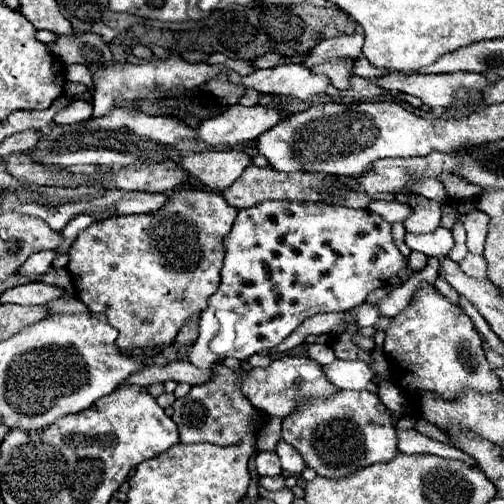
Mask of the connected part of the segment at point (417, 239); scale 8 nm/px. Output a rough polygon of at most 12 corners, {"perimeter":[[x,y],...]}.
{"perimeter":[[442,226],[430,234],[410,234],[410,250],[444,258],[454,246],[452,232]]}

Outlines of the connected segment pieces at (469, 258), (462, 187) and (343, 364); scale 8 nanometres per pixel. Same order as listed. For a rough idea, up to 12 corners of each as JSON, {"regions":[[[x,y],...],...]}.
{"regions":[[[467,253],[460,268],[468,276],[487,278],[482,255]],[[458,174],[440,180],[456,202],[478,198],[482,186],[464,182]],[[334,360],[326,378],[343,390],[363,390],[372,370],[362,360]]]}

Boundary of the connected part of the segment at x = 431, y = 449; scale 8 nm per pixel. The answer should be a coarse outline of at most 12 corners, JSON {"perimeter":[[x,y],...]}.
{"perimeter":[[398,430],[404,454],[456,458],[470,466],[476,460],[462,450],[436,442],[418,430]]}

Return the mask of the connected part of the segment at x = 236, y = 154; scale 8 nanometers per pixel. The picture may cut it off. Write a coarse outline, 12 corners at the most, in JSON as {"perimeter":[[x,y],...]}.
{"perimeter":[[242,150],[188,154],[182,168],[214,190],[252,162]]}

